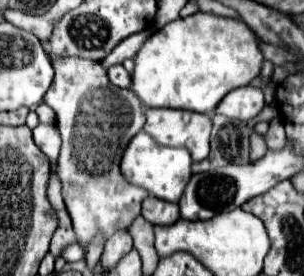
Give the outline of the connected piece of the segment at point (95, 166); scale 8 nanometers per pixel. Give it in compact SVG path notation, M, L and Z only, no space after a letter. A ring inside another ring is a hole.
M51 57L51 61L55 79L43 101L55 111L63 139L57 177L63 185L63 199L73 219L77 241L89 245L99 231L111 237L117 229L129 227L141 213L141 201L149 195L145 189L125 181L119 171L127 143L145 125L143 105L131 89L111 85L107 69L99 61L83 61L81 57Z

